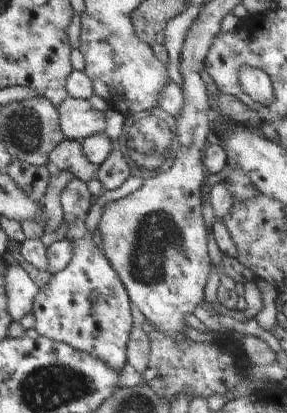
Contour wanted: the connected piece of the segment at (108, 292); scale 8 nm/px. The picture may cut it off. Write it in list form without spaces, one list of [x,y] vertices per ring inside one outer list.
[[[73,178],[65,185],[60,196],[64,223],[67,225],[65,239],[70,241],[72,258],[65,269],[50,275],[48,284],[35,296],[32,307],[36,319],[35,329],[40,336],[88,353],[121,374],[128,369],[127,344],[131,330],[135,327],[131,318],[130,297],[85,226],[85,219],[93,205],[87,184]]]

